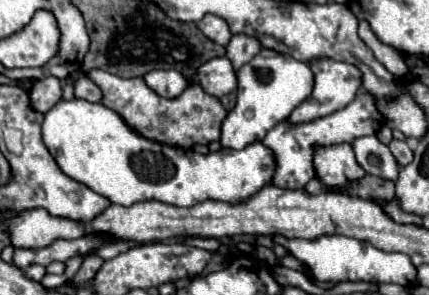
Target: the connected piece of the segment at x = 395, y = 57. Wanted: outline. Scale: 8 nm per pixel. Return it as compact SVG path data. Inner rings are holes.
M365 19L359 23L359 37L361 37L361 41L373 51L375 59L377 59L387 71L391 71L391 73L397 75L397 77L405 77L405 75L409 73L403 55L401 55L397 49L393 49L393 47L381 43L381 41L375 37L375 33L371 31L371 27L369 27L369 23L367 23Z

